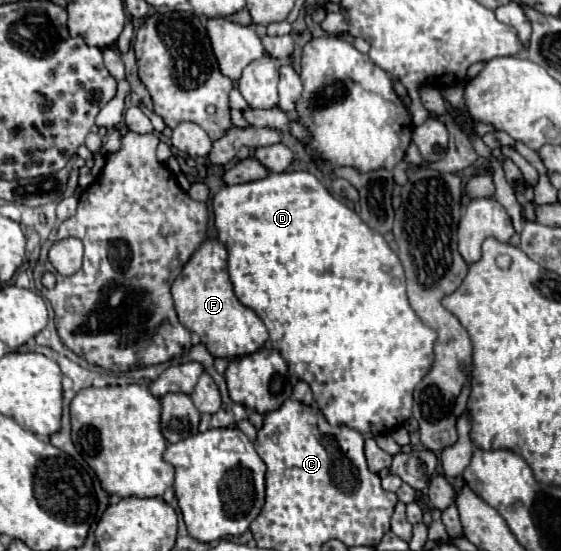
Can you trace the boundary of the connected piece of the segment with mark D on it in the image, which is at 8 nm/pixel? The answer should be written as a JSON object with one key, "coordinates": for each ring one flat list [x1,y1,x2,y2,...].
{"coordinates":[[282,172,282,174,268,174,264,180,248,182,248,184,236,184,236,186,224,186,214,196,214,220,218,228,218,238,224,242,228,250,228,272,234,286,234,294,238,300,252,308,262,322,266,324,270,332,272,346,286,358,286,364,290,366,290,374,308,382,314,400,324,412,326,420,330,424,346,424,362,434,382,434,390,432,390,428,402,426,406,420,412,418,412,392,416,384,430,372,434,362,434,340,436,332,430,330,420,322,420,318,414,314,414,310,408,304,406,298,406,280,404,280,404,268,400,264,400,258,392,252,388,242,382,234,370,230,360,216,348,208,344,202,336,200,314,174,310,172]]}

